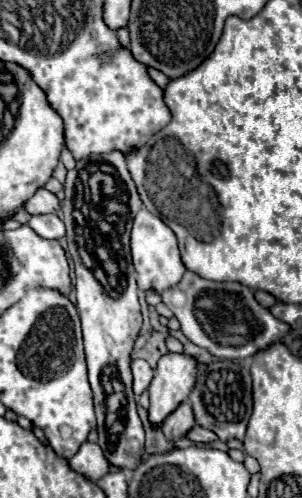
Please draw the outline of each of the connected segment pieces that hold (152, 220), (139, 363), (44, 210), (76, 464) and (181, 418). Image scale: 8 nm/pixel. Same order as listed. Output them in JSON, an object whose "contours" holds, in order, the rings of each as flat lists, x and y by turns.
{"contours":[[[142,208,136,218,134,218,134,226,132,226,132,262,136,268,136,278,138,278,138,288,142,292,146,290,154,290,154,292,164,292,172,286,176,286,180,282,180,276,184,276,186,268,180,260,180,252,178,252,178,242,174,232,152,212,148,212,146,208]],[[132,360,132,376,134,376,134,394,140,396,148,388,154,370,148,366,146,360]],[[40,188,26,204,24,210,32,216,40,216,40,214,54,214,60,210,60,202,54,194,50,194,46,188]],[[88,440,80,446,76,456,70,458,70,468,94,482,110,472,110,464,102,448,96,442,88,442]],[[182,402,182,404,164,420,162,432,164,432,164,436,166,436,168,440,186,438,194,424,196,424,196,420,194,420,192,406,190,406,188,402]]]}

